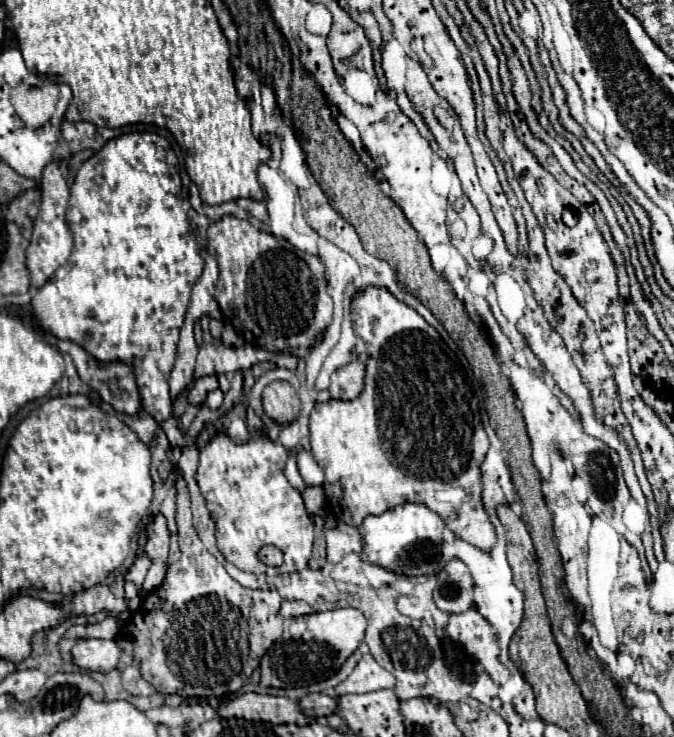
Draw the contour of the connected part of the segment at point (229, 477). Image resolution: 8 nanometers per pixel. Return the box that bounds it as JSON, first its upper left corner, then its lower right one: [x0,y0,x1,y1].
[196,431,314,575]

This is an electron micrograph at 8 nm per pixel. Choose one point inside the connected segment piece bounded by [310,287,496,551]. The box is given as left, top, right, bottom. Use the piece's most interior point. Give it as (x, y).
(414, 434)

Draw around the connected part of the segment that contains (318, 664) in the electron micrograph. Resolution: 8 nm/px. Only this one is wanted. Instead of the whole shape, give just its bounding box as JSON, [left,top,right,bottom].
[260,609,368,687]

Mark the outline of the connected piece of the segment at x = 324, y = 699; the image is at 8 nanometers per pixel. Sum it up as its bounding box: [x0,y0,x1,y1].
[300,693,338,719]

